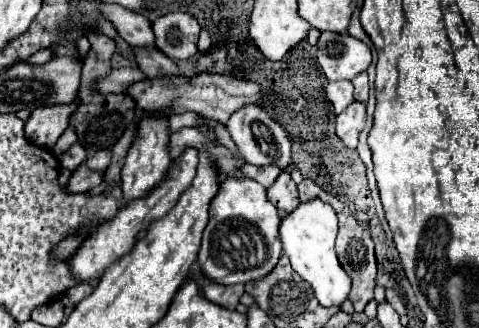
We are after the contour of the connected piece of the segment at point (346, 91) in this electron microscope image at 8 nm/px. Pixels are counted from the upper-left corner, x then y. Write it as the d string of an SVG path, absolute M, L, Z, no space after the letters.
M332 81L332 83L328 83L326 95L328 95L328 99L330 99L336 115L342 113L354 101L352 91L354 91L354 87L352 87L350 81Z

